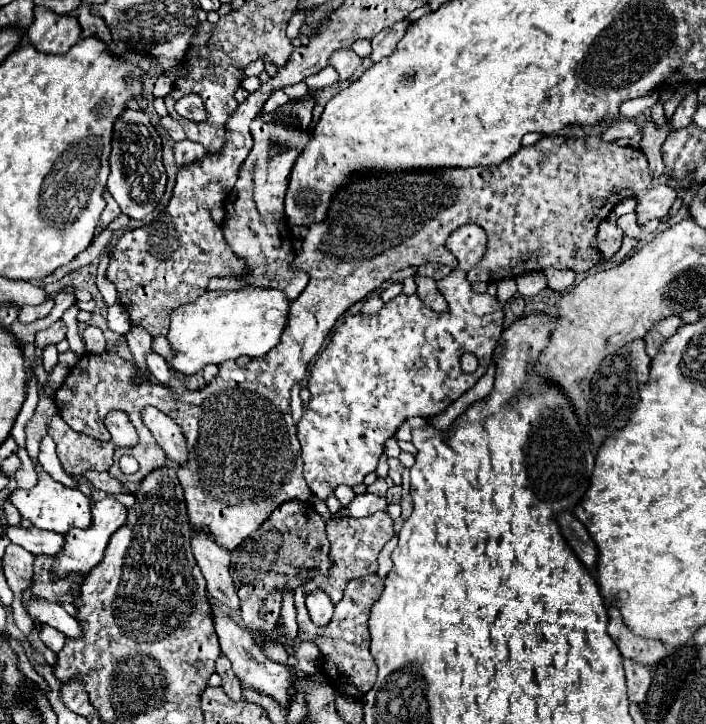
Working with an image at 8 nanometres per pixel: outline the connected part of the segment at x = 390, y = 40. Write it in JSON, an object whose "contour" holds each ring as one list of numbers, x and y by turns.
{"contour":[[425,5,425,7,419,7,419,9,415,9,405,21,399,21,399,23,395,23,393,27,387,27,387,29,383,29,379,35,375,35,373,37,373,55,371,55,371,59,373,61,379,61,379,59,385,59,385,57,389,57,393,51,395,51,395,47,397,47,397,43,403,39,403,35,407,33,407,29,417,21,417,19,421,19,421,15,427,15,429,13,429,7]]}

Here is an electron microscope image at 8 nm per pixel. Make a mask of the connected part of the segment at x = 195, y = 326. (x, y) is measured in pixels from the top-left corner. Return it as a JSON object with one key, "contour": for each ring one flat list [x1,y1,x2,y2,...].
{"contour":[[277,289,207,291,195,303,177,307,171,313,167,341,175,353,169,367,181,375,195,375,209,363,223,363,237,357,263,357,271,351,285,329,289,313,287,297]]}

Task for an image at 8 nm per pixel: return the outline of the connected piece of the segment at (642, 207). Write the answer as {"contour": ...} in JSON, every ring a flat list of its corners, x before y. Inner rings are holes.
{"contour":[[655,185,651,189,647,189,639,201,637,201,637,207,635,207,635,213,637,213,637,225,645,225,649,223,651,219,661,219,669,213,673,201,677,197,677,191,669,185]]}

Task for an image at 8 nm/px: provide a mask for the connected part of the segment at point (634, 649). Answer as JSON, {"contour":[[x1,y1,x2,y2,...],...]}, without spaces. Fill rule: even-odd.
{"contour":[[609,607,609,625,607,625,607,633,611,635,611,639,615,641,615,645,619,647,621,655,625,659,631,659,635,663,643,663,645,667,657,667,657,663,667,657,667,647,661,641,651,641,651,639,643,639,633,635,621,621,619,609]]}

